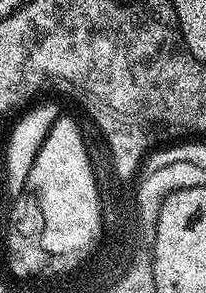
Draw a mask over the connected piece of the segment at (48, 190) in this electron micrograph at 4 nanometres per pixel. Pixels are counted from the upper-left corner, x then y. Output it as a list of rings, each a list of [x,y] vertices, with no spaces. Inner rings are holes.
[[[62,116],[54,122],[49,135],[43,140],[38,155],[31,168],[33,182],[39,187],[41,202],[45,202],[45,246],[55,252],[75,252],[75,247],[91,244],[93,234],[97,234],[97,194],[93,194],[93,184],[98,175],[93,172],[93,162],[89,159],[89,150],[85,147],[83,126],[73,126],[76,117]]]

